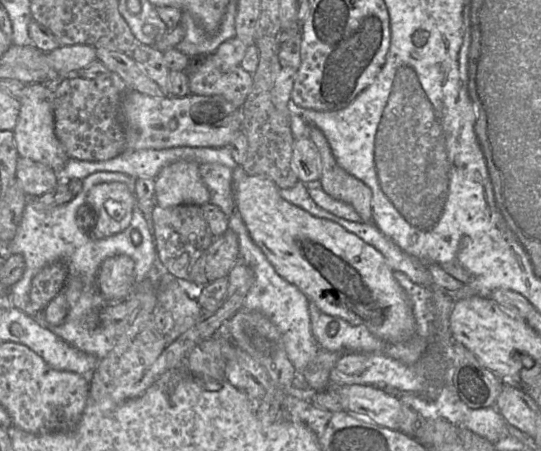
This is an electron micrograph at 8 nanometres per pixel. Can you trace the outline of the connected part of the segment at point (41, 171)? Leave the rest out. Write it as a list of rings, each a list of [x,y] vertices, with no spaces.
[[[19,158],[16,182],[29,199],[38,198],[52,192],[57,187],[60,175],[48,166]]]

